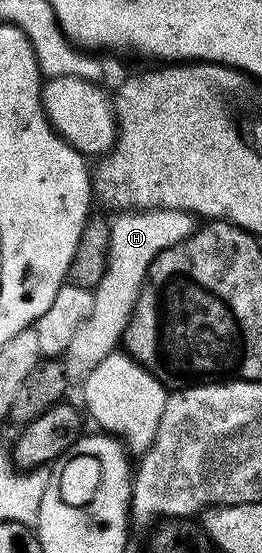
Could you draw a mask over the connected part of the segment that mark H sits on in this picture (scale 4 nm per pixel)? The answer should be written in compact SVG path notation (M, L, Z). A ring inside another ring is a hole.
M180 209L124 211L117 217L120 218L111 222L108 262L106 271L92 294L92 310L74 331L70 345L62 354L64 369L72 379L84 378L106 355L117 352L130 323L130 315L135 311L148 268L159 253L194 232L193 214L183 213Z

